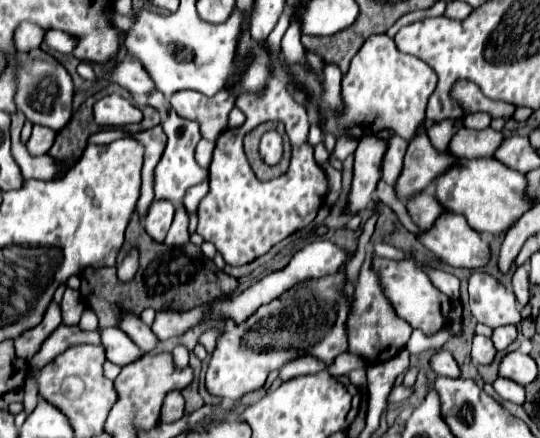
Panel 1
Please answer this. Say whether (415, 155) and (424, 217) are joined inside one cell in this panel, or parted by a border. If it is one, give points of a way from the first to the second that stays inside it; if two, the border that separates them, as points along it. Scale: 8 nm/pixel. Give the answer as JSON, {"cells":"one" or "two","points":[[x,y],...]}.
{"cells":"two","points":[[406,201],[407,199],[410,199],[414,194],[417,194],[418,192],[425,190],[427,187],[432,187]]}

